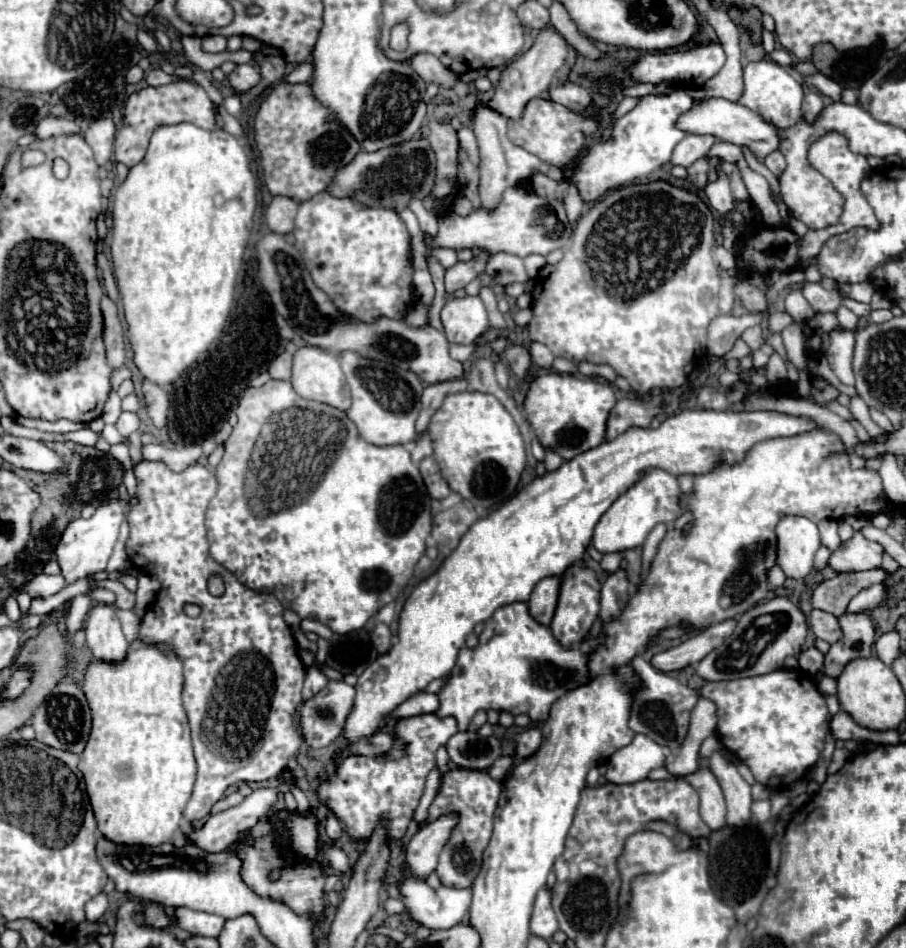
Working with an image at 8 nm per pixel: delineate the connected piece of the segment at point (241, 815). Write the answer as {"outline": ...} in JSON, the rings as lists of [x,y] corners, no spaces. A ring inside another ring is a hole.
{"outline":[[[280,783],[278,787],[270,787],[270,789],[256,789],[252,795],[248,795],[240,805],[228,809],[228,811],[222,811],[218,815],[210,815],[206,825],[202,829],[196,829],[190,833],[190,839],[194,845],[202,847],[204,851],[222,851],[226,847],[230,847],[234,843],[234,839],[240,837],[240,833],[252,829],[266,813],[270,813],[276,805],[276,799],[284,793],[290,791],[290,785],[288,783]]]}

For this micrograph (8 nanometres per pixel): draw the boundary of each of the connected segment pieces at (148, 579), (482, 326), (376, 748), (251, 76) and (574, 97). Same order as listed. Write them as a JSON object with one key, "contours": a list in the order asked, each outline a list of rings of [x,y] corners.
{"contours":[[[[138,575],[138,588],[136,594],[136,604],[134,607],[134,613],[138,617],[138,621],[142,621],[144,613],[146,613],[146,607],[154,595],[161,587],[160,582],[156,577],[152,575]]],[[[480,297],[448,299],[442,309],[442,325],[450,343],[472,343],[488,329],[486,307]]],[[[376,733],[376,735],[370,735],[370,737],[364,737],[364,739],[358,739],[358,741],[350,743],[348,751],[354,753],[354,755],[380,757],[380,755],[384,755],[390,749],[390,743],[392,743],[392,735]]],[[[250,63],[248,65],[236,65],[234,71],[228,75],[228,81],[236,93],[244,93],[260,81],[260,69],[256,65],[250,65]]],[[[562,81],[560,85],[552,87],[550,99],[556,103],[562,103],[564,107],[570,107],[572,111],[580,111],[580,113],[584,113],[588,105],[592,105],[592,97],[588,95],[588,91],[570,81]]]]}

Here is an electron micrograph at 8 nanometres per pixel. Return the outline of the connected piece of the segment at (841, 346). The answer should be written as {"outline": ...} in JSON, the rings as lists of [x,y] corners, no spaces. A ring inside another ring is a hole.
{"outline":[[[866,317],[858,319],[856,329],[834,329],[830,331],[830,347],[826,351],[826,359],[836,373],[836,377],[844,385],[854,385],[854,373],[852,373],[852,351],[854,351],[854,335],[858,329],[862,329],[868,323]]]}

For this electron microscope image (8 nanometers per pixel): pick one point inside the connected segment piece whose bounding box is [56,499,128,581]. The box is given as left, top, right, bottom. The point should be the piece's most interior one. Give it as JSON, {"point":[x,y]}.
{"point":[85,547]}

